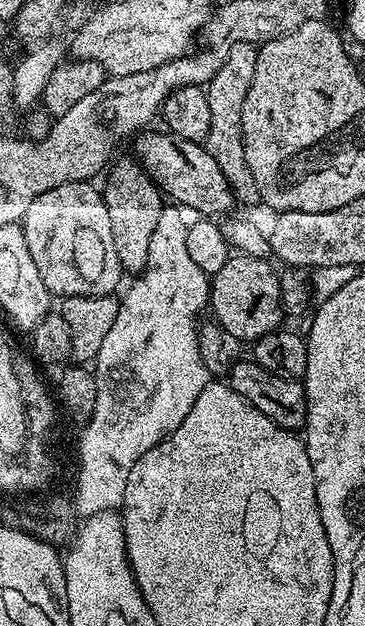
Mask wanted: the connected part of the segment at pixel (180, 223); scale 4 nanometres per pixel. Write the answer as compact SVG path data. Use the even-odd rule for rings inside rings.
M169 207L162 211L159 226L155 226L157 240L149 243L145 271L134 279L137 281L133 288L126 290L125 297L120 297L119 314L115 314L115 323L111 330L107 330L103 346L99 346L95 361L97 401L89 423L80 429L77 460L81 463L81 469L77 472L77 489L71 492L76 513L81 518L120 509L131 466L135 466L147 450L159 446L159 442L178 428L183 418L191 414L195 398L199 398L201 391L211 382L211 375L200 357L197 320L197 315L206 311L209 303L211 280L203 270L199 270L199 266L195 266L195 262L191 262L191 254L187 254L187 230L195 214L190 208Z

